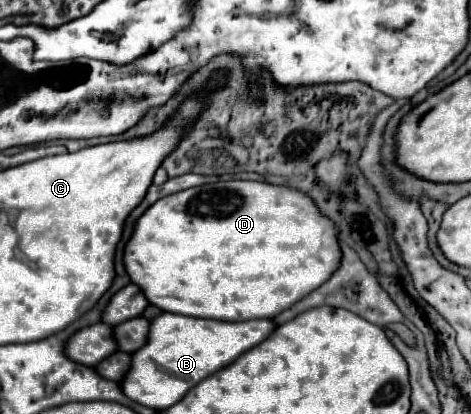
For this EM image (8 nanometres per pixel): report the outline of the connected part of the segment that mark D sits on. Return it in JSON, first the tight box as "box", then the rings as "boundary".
{"box":[125,180,341,322],"boundary":[[[229,180],[229,182],[213,182],[213,184],[203,184],[197,188],[189,188],[185,192],[177,192],[173,196],[157,200],[135,224],[135,232],[131,240],[125,246],[125,268],[131,280],[141,286],[145,292],[147,300],[155,304],[157,308],[165,312],[175,312],[175,314],[185,314],[185,316],[195,316],[195,318],[217,318],[217,320],[229,320],[229,322],[241,322],[241,320],[253,320],[253,318],[275,318],[283,310],[291,308],[305,296],[309,296],[313,290],[317,290],[321,284],[325,284],[341,266],[341,246],[339,246],[339,228],[337,224],[325,216],[315,200],[291,186],[279,186],[271,182],[251,182],[251,180]]]}

